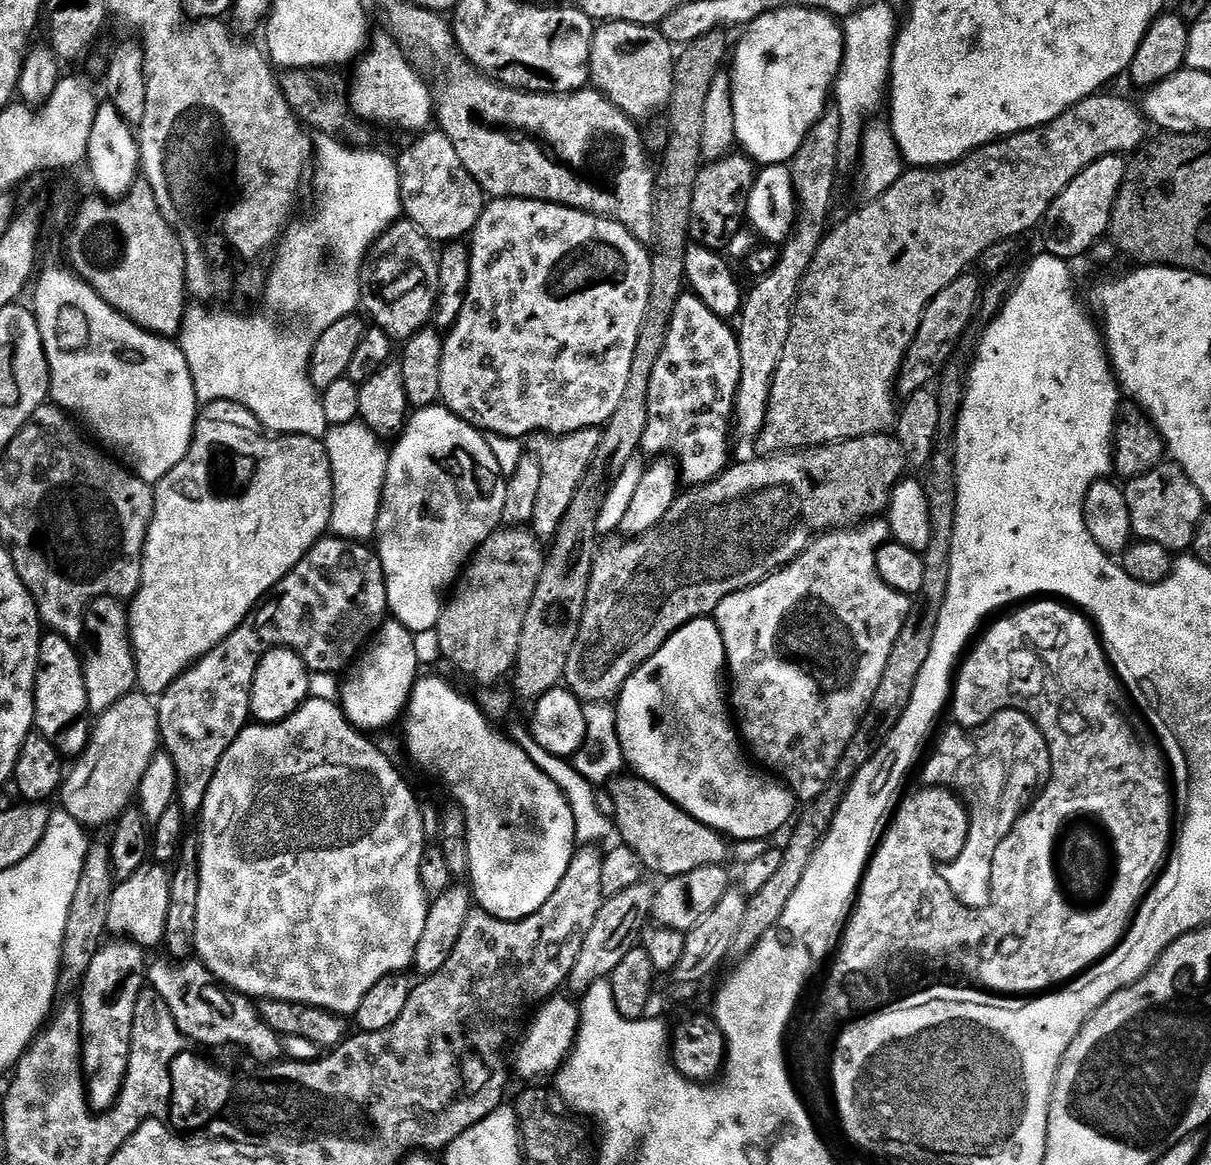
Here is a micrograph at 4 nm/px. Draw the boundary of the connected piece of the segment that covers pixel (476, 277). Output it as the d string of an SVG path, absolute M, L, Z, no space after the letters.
M496 198L496 199L493 199L493 200L492 200L492 201L491 201L491 202L488 202L488 203L485 203L485 205L484 205L484 212L483 212L483 213L482 213L482 215L480 215L480 220L479 220L479 222L477 222L477 224L476 224L476 226L475 226L475 228L473 228L473 229L472 229L472 231L471 231L471 233L470 233L470 259L469 259L469 261L468 261L468 269L467 269L467 276L466 276L466 277L467 277L467 289L466 289L466 291L465 291L465 292L464 292L464 305L463 305L463 306L462 306L462 308L461 308L461 314L460 314L460 316L459 316L459 317L458 317L458 319L457 319L457 320L456 320L456 322L455 322L455 324L453 324L453 326L452 326L452 327L451 327L451 329L450 329L450 331L449 331L449 332L448 332L448 333L447 333L447 335L445 335L445 336L444 336L444 337L443 337L443 347L444 347L444 357L443 357L443 358L442 358L442 360L441 360L441 390L440 390L440 397L439 397L439 399L440 399L440 400L441 400L441 401L442 401L442 404L443 404L443 407L445 407L445 408L449 408L449 410L451 410L451 412L453 412L453 413L454 413L454 414L455 414L455 416L457 416L457 417L458 417L458 418L462 418L462 419L463 419L463 420L464 420L464 421L466 421L466 422L467 422L467 424L472 424L472 425L474 425L474 427L476 427L476 428L478 428L478 429L480 429L480 431L481 431L481 432L483 432L483 433L485 433L485 434L491 434L491 435L493 435L493 436L505 436L505 437L506 437L506 438L508 438L508 439L514 439L514 440L518 440L518 441L523 441L523 440L524 440L524 439L525 439L525 437L524 437L524 436L532 436L532 435L534 435L534 434L535 434L535 432L540 432L540 433L539 433L539 434L547 434L547 435L549 435L549 436L565 436L565 435L566 435L566 434L570 434L570 433L571 433L571 432L581 432L581 431L582 431L582 430L586 430L586 429L587 429L587 428L600 428L600 427L601 427L601 426L604 426L604 425L607 425L607 423L608 423L608 421L609 421L609 420L610 420L610 419L611 419L611 417L612 417L612 416L613 416L613 415L614 415L614 414L615 414L615 411L616 411L616 410L618 410L618 406L619 406L619 403L620 403L620 402L622 402L622 400L623 400L623 399L624 399L624 395L625 395L625 394L626 394L626 388L627 388L627 384L628 384L628 383L629 383L629 382L630 382L630 372L631 372L631 366L632 366L632 365L634 365L634 354L635 354L635 347L636 347L636 346L638 346L638 340L639 340L639 336L640 336L640 331L641 331L641 330L642 330L642 328L643 328L643 322L644 322L644 319L645 319L645 318L646 318L646 314L647 314L647 308L648 308L648 303L649 303L649 302L650 302L650 298L651 298L651 288L652 288L652 264L653 264L653 257L652 257L652 256L651 256L651 255L650 255L650 254L649 254L649 256L648 256L648 251L649 251L649 249L648 249L648 248L647 248L647 247L645 247L645 245L643 245L643 244L641 244L641 243L640 243L640 241L639 241L639 240L637 240L637 239L636 239L636 237L635 237L635 236L633 236L633 235L632 235L632 232L631 232L631 231L630 231L630 230L629 230L629 228L627 228L627 227L626 227L626 226L622 226L622 225L621 225L621 224L620 224L620 223L618 223L618 222L617 222L617 220L608 220L608 219L607 219L607 218L605 218L605 216L596 216L596 215L595 215L595 214L594 214L594 213L593 213L593 212L583 212L583 211L582 211L582 210L578 210L578 209L577 209L577 208L568 208L568 207L567 207L567 206L565 206L565 204L551 204L551 202L550 202L550 201L549 201L549 200L546 200L546 199L543 199L543 198L537 198L537 199L534 199L534 200L506 200L506 199L503 199L503 198Z

